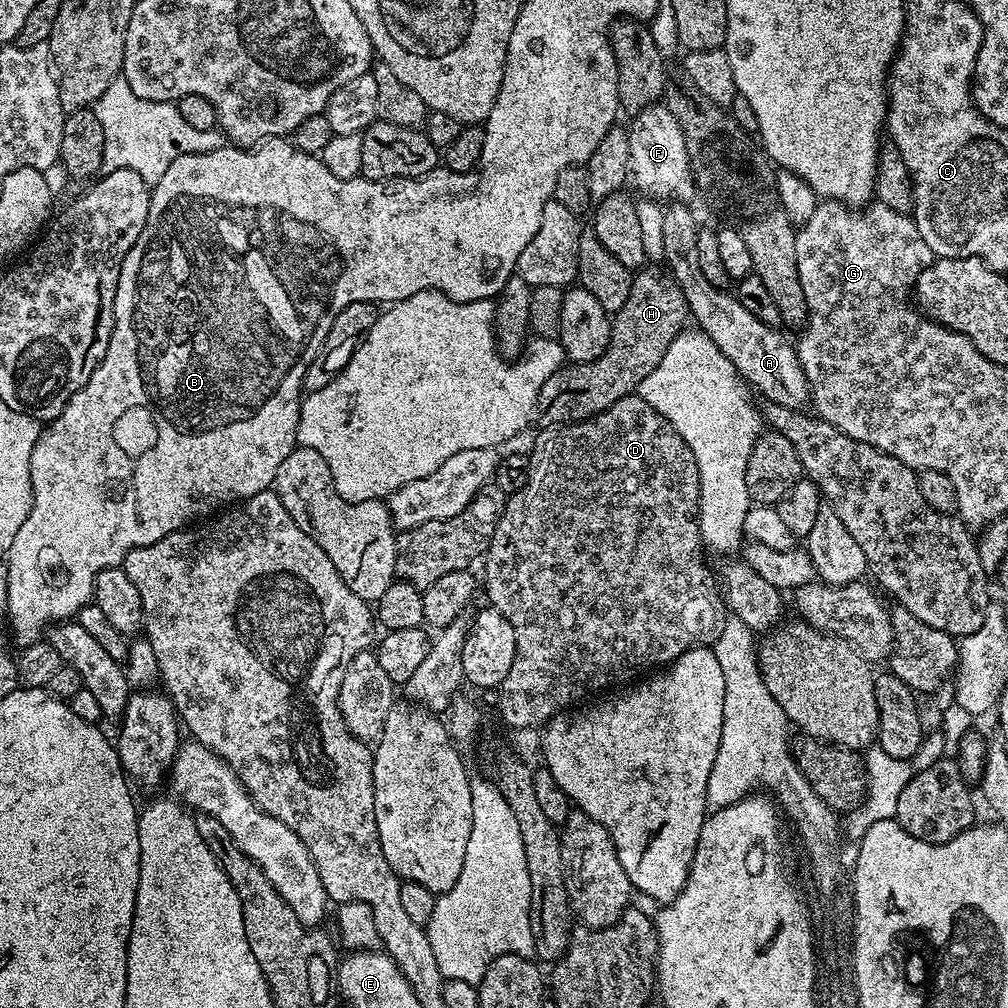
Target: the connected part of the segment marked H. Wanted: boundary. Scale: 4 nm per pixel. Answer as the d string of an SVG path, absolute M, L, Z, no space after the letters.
M640 270L633 275L630 295L626 297L626 306L622 306L622 310L614 313L614 319L611 321L612 338L604 353L596 359L600 366L594 370L591 367L590 370L580 370L582 386L588 388L590 396L598 398L598 411L600 412L614 406L614 402L618 402L624 396L633 395L639 389L642 378L646 378L646 374L650 374L650 370L654 370L654 366L662 362L662 354L666 354L670 342L674 342L676 335L685 327L684 319L686 321L689 319L690 313L686 298L671 275L659 276L656 272L648 271Z

